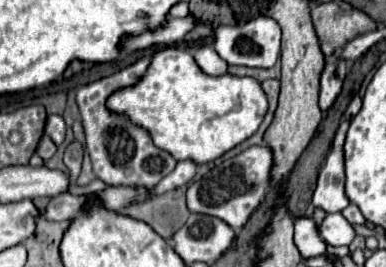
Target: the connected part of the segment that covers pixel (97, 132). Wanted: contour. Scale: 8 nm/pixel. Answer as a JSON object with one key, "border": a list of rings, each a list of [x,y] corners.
{"border":[[[139,59],[135,65],[129,65],[111,77],[83,85],[77,91],[77,105],[81,111],[81,121],[87,137],[85,147],[91,157],[93,171],[97,179],[105,181],[111,187],[149,187],[151,189],[177,167],[177,161],[167,151],[151,143],[151,135],[147,129],[131,123],[127,115],[113,113],[111,109],[107,109],[107,99],[115,91],[123,87],[133,87],[135,83],[139,83],[139,79],[147,73],[147,67],[149,67],[149,59]]]}

